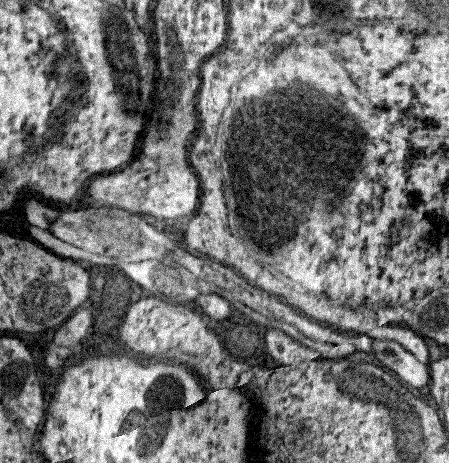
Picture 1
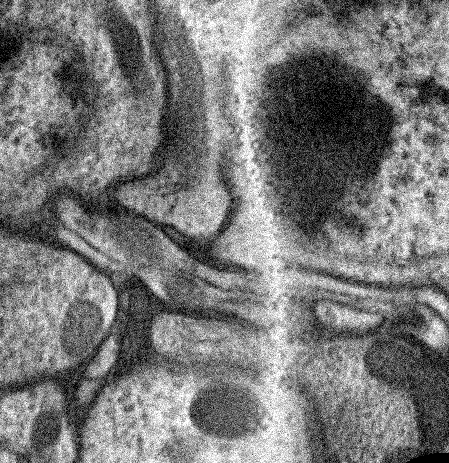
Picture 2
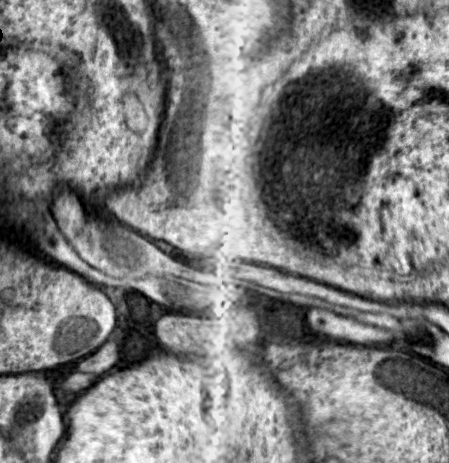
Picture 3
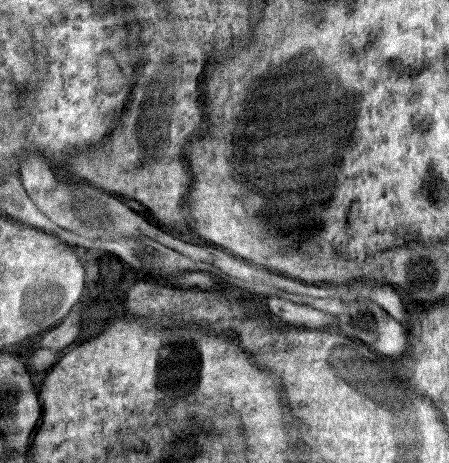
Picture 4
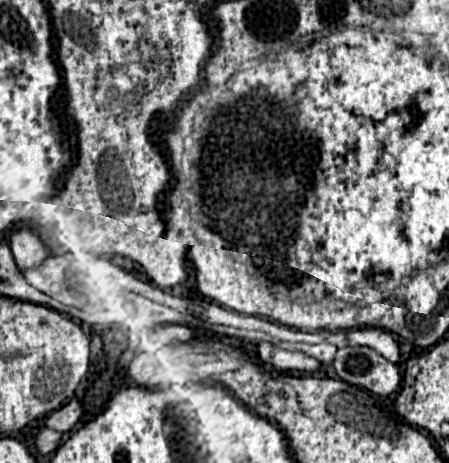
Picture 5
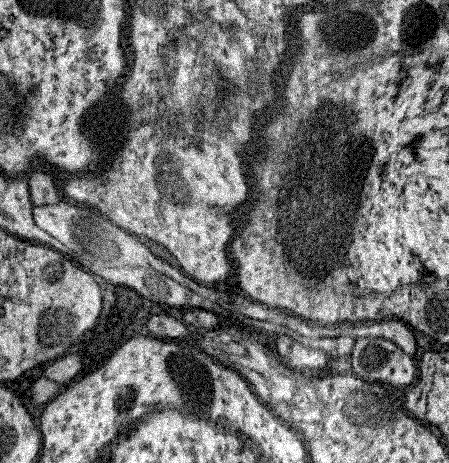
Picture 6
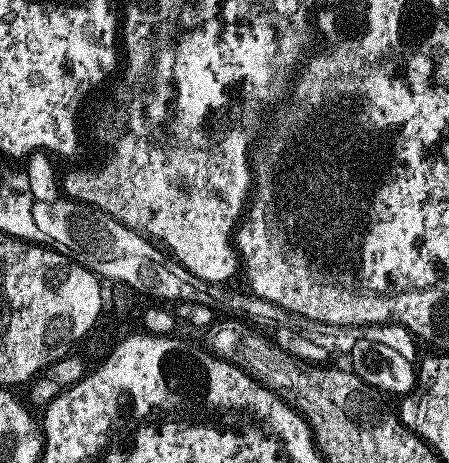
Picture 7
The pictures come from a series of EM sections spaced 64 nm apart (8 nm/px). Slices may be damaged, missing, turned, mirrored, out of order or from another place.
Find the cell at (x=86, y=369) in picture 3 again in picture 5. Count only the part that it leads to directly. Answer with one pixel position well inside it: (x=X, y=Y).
(x=67, y=417)

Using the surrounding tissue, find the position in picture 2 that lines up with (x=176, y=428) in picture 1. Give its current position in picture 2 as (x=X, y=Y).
(x=217, y=457)

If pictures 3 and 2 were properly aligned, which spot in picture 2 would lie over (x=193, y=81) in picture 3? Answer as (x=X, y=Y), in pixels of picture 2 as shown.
(x=187, y=78)

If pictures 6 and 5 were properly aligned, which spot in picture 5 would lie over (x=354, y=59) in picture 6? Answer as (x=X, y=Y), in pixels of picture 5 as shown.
(x=280, y=47)

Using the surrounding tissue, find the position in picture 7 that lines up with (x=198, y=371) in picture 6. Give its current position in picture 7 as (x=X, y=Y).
(x=194, y=375)

